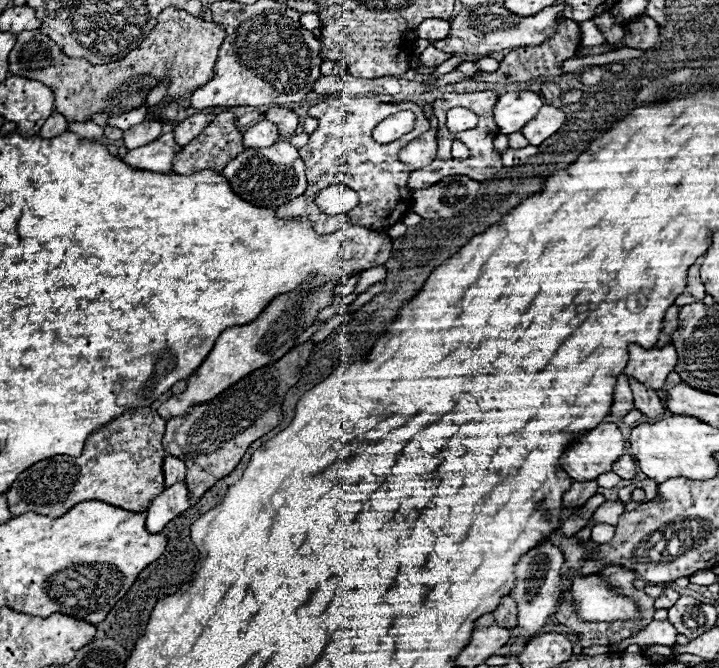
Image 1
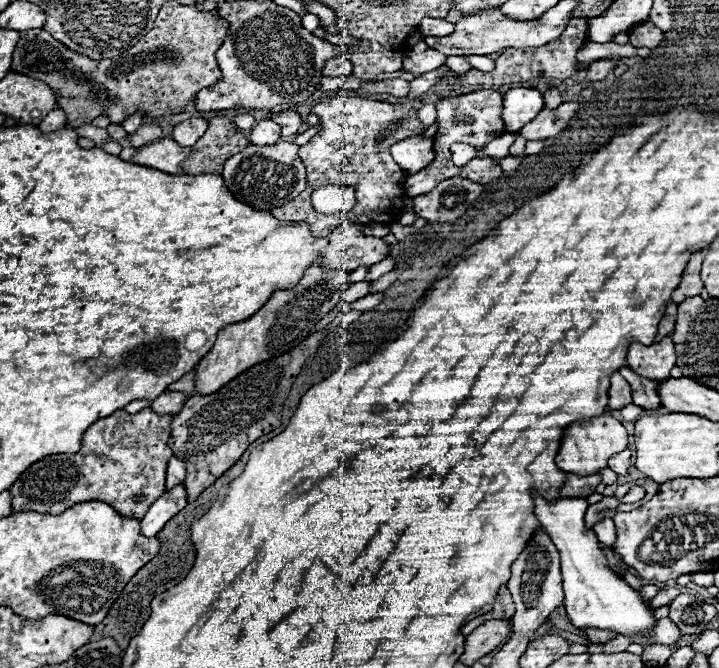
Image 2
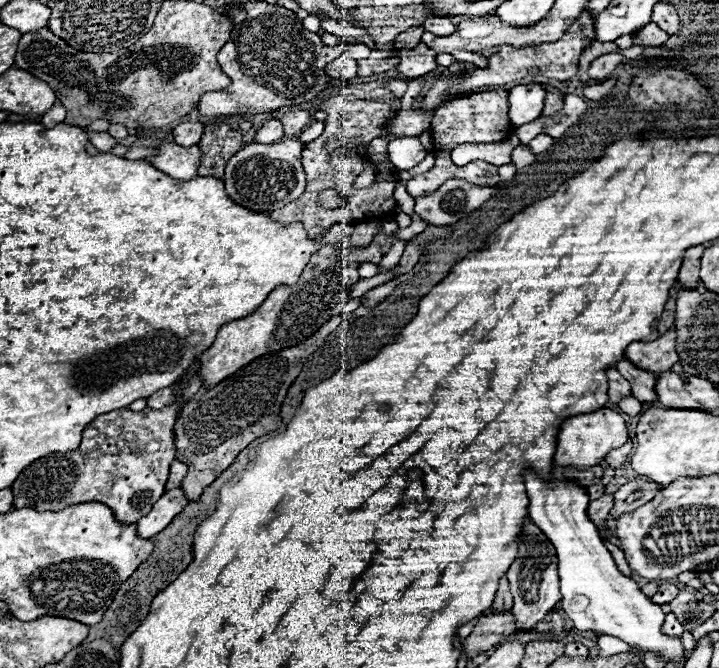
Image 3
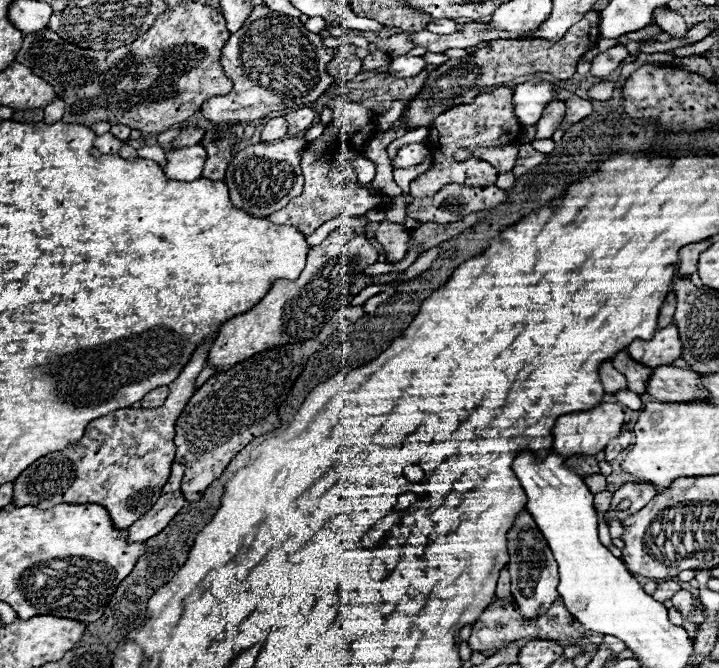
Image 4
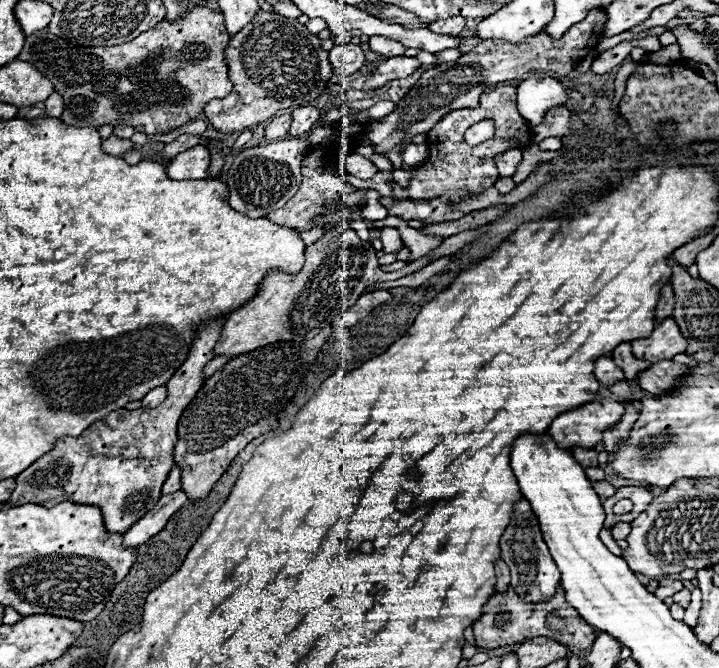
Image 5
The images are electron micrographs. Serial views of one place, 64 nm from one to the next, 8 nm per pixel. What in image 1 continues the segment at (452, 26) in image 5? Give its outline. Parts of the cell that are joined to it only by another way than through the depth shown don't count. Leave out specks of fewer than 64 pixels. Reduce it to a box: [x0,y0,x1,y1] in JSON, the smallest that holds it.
[418,18,450,42]

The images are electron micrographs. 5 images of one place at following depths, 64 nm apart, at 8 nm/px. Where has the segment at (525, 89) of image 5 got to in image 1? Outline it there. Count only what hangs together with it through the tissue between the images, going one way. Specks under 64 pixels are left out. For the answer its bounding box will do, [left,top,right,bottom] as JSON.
[494,92,542,134]

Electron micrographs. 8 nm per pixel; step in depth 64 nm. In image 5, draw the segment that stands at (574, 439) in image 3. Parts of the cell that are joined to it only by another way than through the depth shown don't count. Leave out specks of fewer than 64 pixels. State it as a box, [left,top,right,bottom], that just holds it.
[548,396,624,450]

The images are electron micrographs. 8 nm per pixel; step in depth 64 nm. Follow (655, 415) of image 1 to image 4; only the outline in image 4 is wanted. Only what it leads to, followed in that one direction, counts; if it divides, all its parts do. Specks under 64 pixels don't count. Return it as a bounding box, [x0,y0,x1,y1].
[612,350,654,394]

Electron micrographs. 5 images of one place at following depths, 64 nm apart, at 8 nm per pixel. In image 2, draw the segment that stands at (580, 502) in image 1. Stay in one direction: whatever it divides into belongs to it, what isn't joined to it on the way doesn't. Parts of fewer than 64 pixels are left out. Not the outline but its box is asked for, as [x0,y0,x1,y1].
[560,474,600,498]

